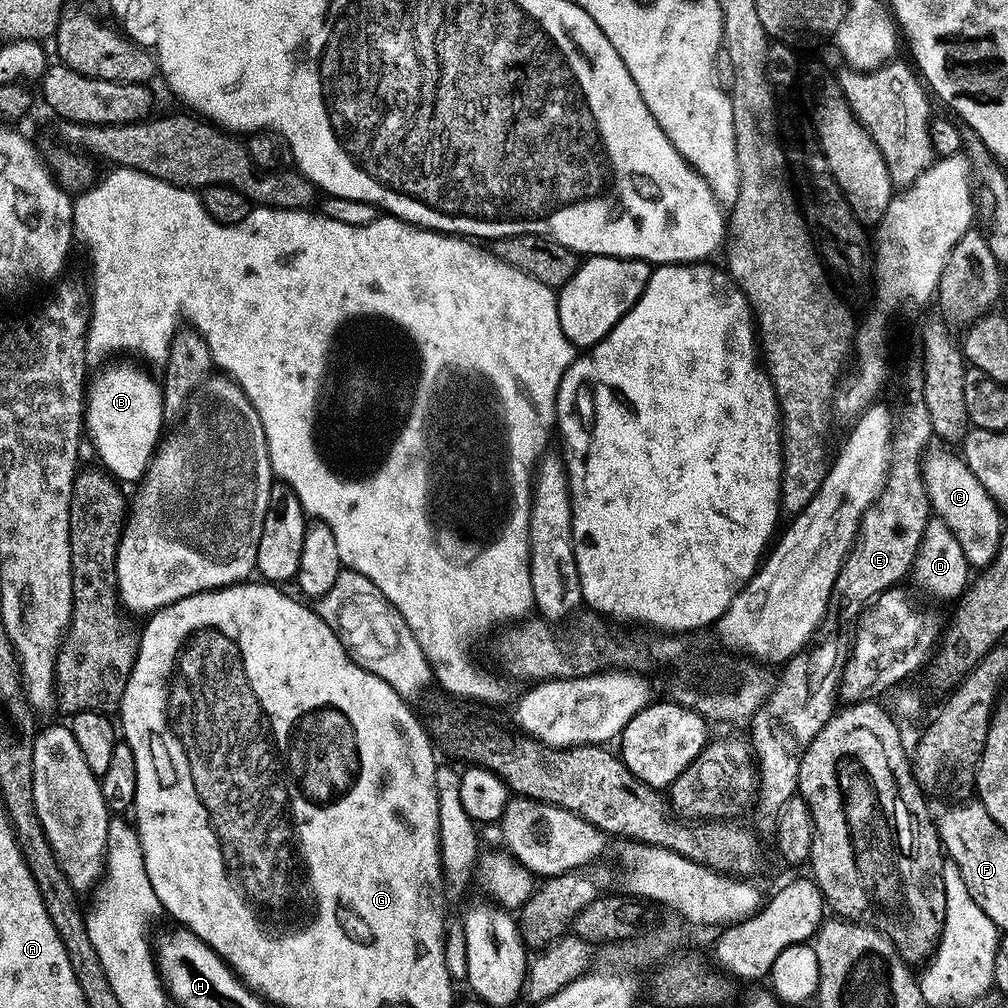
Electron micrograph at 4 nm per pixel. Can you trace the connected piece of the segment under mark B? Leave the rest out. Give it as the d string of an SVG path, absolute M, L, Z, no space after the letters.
M111 364L107 365L109 368L93 384L91 381L87 389L84 410L86 436L87 439L92 439L96 454L105 464L103 467L109 476L120 482L125 482L124 480L139 482L144 479L144 473L147 472L152 457L156 455L162 433L165 431L164 393L161 385L157 381L155 384L142 369L135 368L132 364Z

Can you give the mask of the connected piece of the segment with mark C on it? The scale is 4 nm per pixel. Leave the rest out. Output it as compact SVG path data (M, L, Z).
M931 452L923 457L922 471L932 511L946 522L946 526L950 526L969 565L976 570L987 569L996 559L996 551L1000 549L1001 509L957 453L955 456L952 452Z

